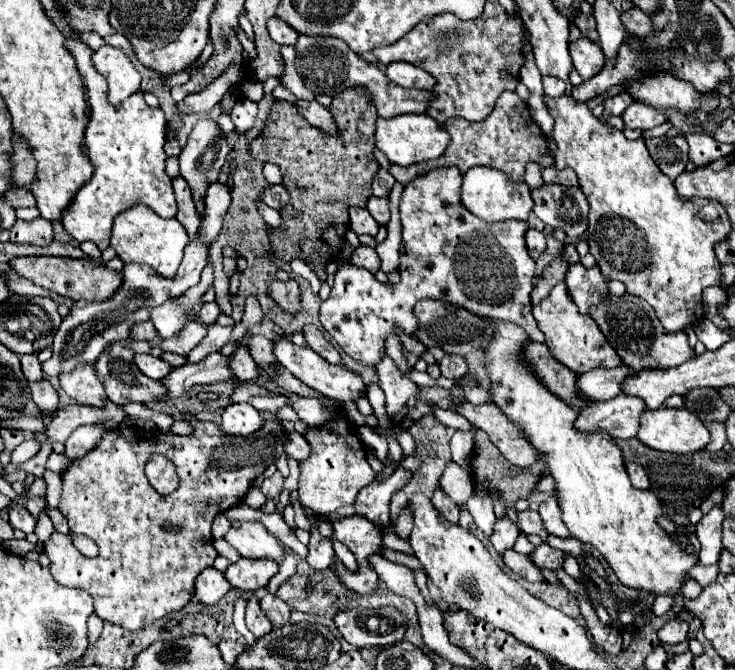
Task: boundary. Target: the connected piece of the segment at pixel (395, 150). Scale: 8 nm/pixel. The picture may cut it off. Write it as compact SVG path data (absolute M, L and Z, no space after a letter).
M402 114L394 118L378 118L376 122L376 148L398 166L412 166L430 158L442 156L448 144L446 130L428 114Z

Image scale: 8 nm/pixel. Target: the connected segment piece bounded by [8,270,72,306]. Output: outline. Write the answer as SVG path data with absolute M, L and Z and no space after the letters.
M8 270L8 276L10 276L10 284L8 284L8 288L10 288L12 292L16 292L16 294L38 294L38 296L50 297L55 302L66 302L68 306L72 306L72 300L62 298L62 296L48 292L47 290L42 290L40 286L32 284L32 282L28 282L28 280L24 280L24 278L20 278L20 276L14 274L12 270Z

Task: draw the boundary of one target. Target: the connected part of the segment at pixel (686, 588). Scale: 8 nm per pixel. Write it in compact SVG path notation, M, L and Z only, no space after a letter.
M690 578L690 580L682 586L682 596L684 596L686 600L688 600L688 598L698 598L700 592L702 592L702 586L700 586L694 578Z

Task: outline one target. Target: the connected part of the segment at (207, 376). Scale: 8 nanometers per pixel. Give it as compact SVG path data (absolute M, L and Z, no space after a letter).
M214 352L206 356L202 362L174 368L168 374L168 378L162 378L160 382L164 388L168 388L168 400L174 400L196 384L218 384L234 378L236 376L232 372L232 356Z

